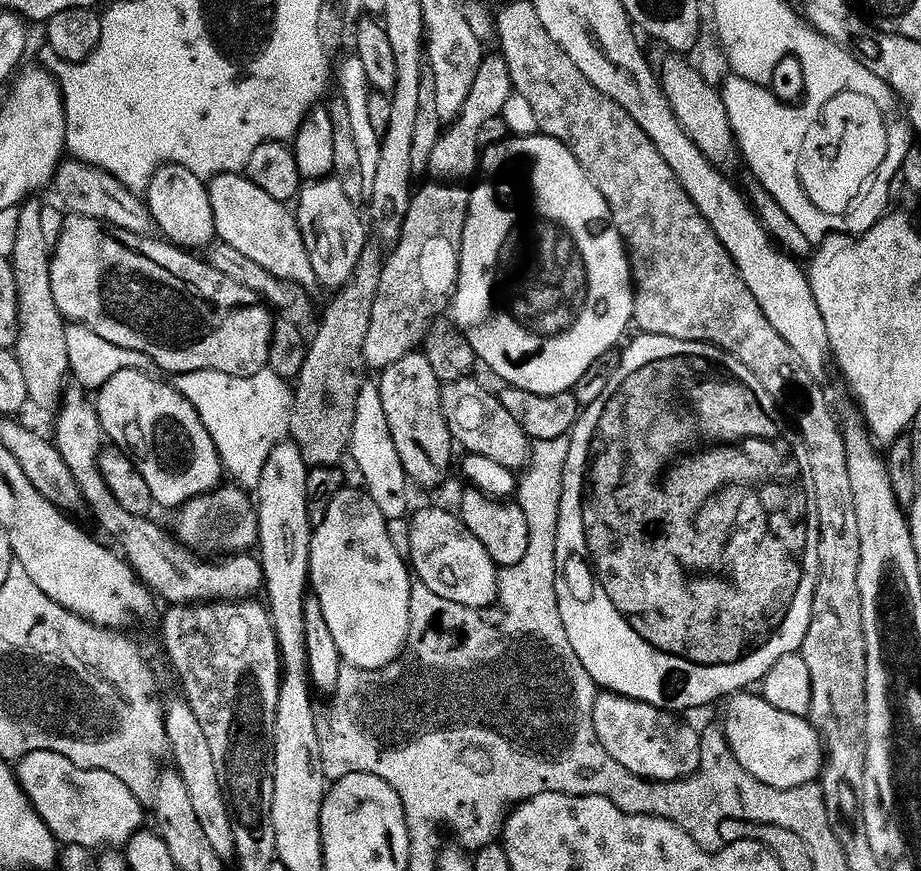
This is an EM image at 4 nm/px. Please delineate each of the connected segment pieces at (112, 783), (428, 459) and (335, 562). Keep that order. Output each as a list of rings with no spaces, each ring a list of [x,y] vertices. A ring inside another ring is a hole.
[[[34,750],[15,761],[14,771],[20,788],[61,845],[77,844],[95,849],[123,846],[145,823],[145,805],[110,770],[79,768],[62,754]]]
[[[420,350],[402,354],[398,362],[379,369],[378,376],[386,426],[390,426],[390,438],[394,438],[394,450],[398,450],[404,475],[413,485],[438,487],[448,476],[448,467],[452,464],[452,448],[454,449],[452,435],[442,414],[441,380],[434,374],[430,361]]]
[[[345,486],[330,498],[322,522],[312,529],[310,588],[322,606],[341,661],[354,668],[384,668],[404,651],[408,637],[413,577],[388,528],[390,522],[368,491]]]

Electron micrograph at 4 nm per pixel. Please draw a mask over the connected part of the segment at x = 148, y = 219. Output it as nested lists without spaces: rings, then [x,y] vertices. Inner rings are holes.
[[[66,158],[56,168],[53,183],[54,189],[56,188],[69,207],[68,210],[75,215],[96,217],[140,235],[151,235],[155,231],[152,215],[143,199],[129,188],[122,186],[108,172],[75,158]]]

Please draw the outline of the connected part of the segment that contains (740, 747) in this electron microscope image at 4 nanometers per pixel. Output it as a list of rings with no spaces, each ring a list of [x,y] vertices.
[[[741,690],[727,697],[728,717],[722,731],[734,758],[758,782],[785,790],[800,790],[803,784],[817,779],[824,766],[824,742],[807,716],[786,714],[778,706],[770,706],[763,695]]]

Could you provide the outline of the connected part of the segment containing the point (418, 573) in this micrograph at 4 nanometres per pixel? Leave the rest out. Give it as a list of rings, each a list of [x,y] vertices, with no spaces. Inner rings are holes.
[[[420,508],[411,513],[408,524],[408,552],[406,548],[406,556],[410,561],[411,571],[414,573],[415,579],[421,580],[426,586],[430,586],[430,590],[434,590],[434,594],[442,594],[442,598],[450,598],[450,602],[458,602],[462,606],[470,606],[471,608],[486,608],[490,604],[496,603],[496,578],[498,575],[498,565],[490,558],[490,554],[486,554],[486,546],[482,546],[482,542],[478,542],[478,538],[474,538],[474,534],[470,534],[470,530],[463,522],[460,521],[459,515],[455,511],[447,512],[444,508]]]

